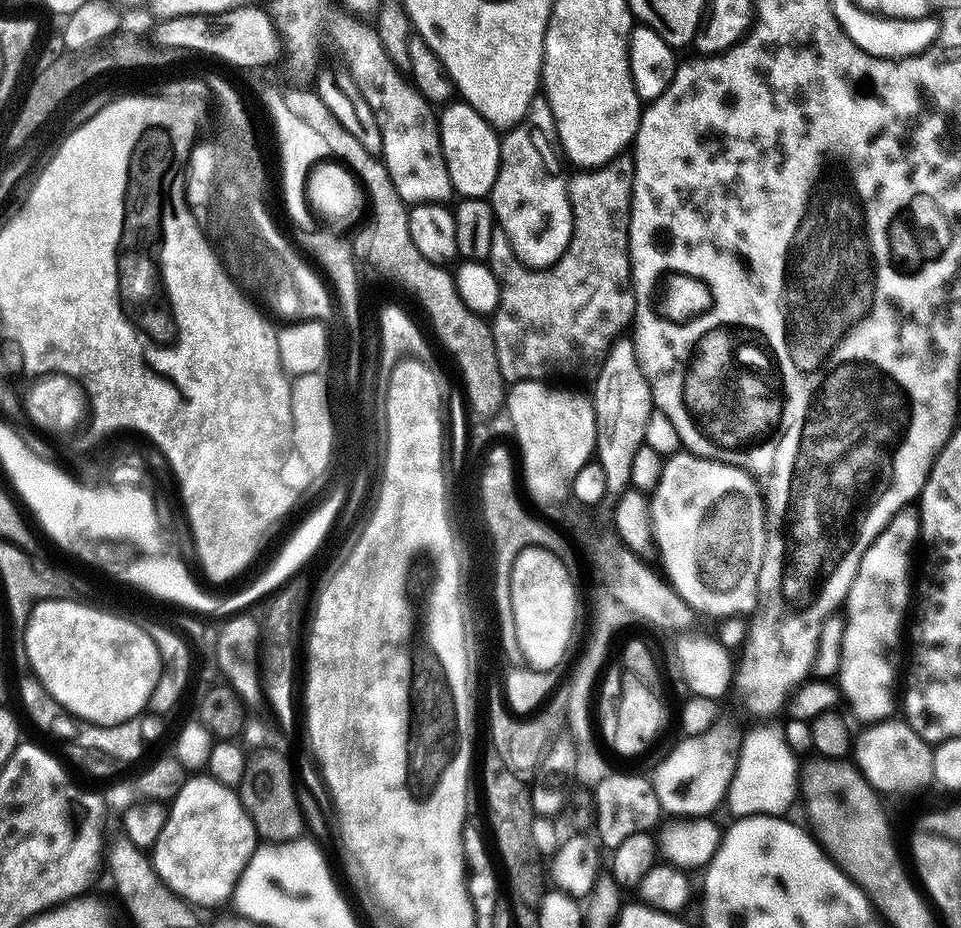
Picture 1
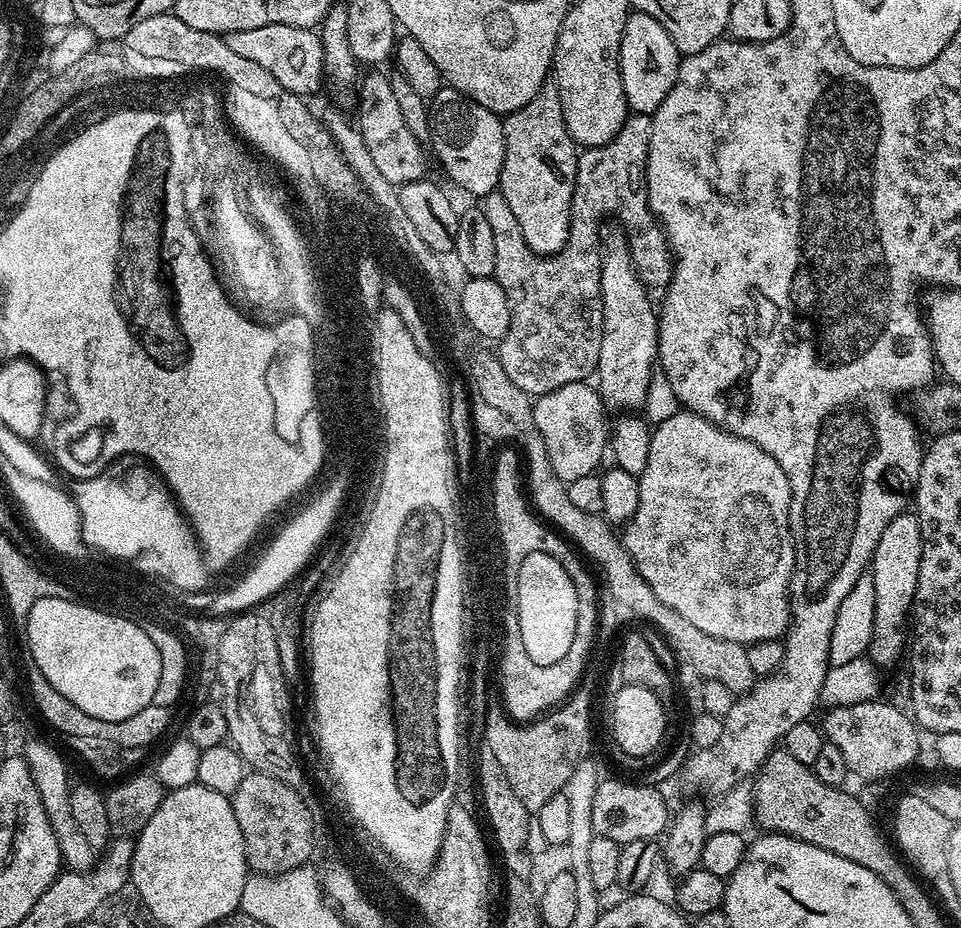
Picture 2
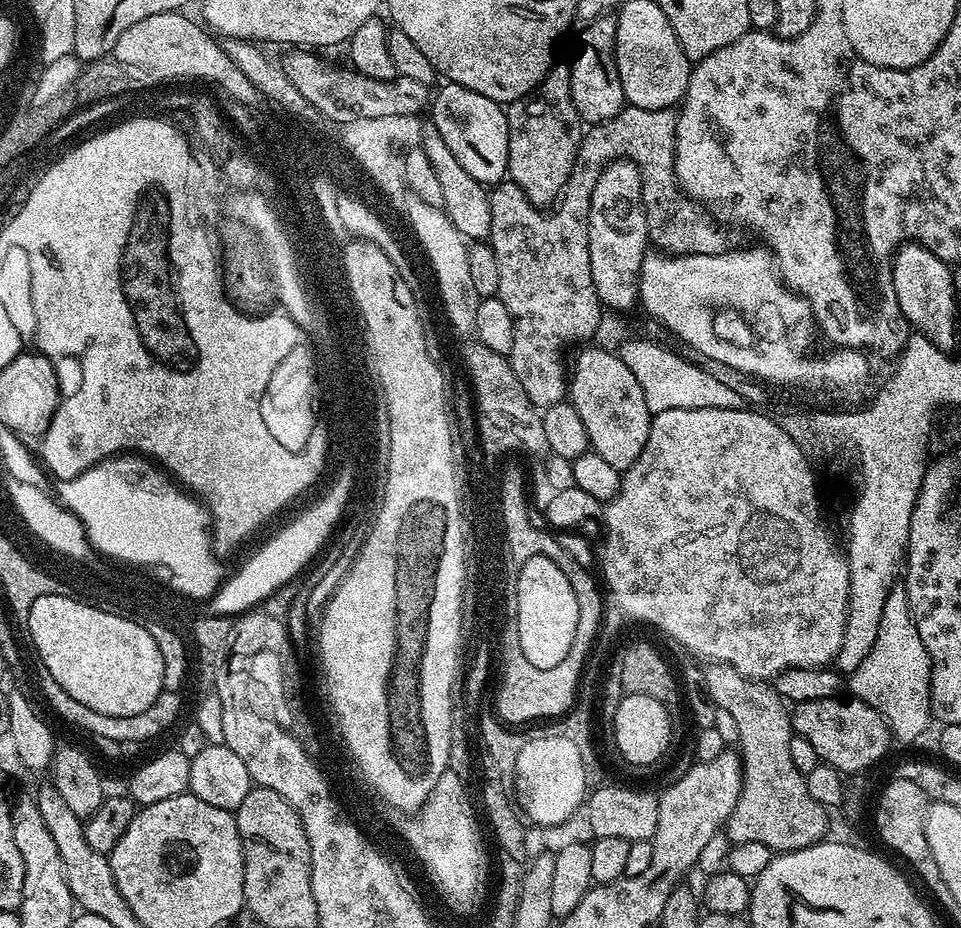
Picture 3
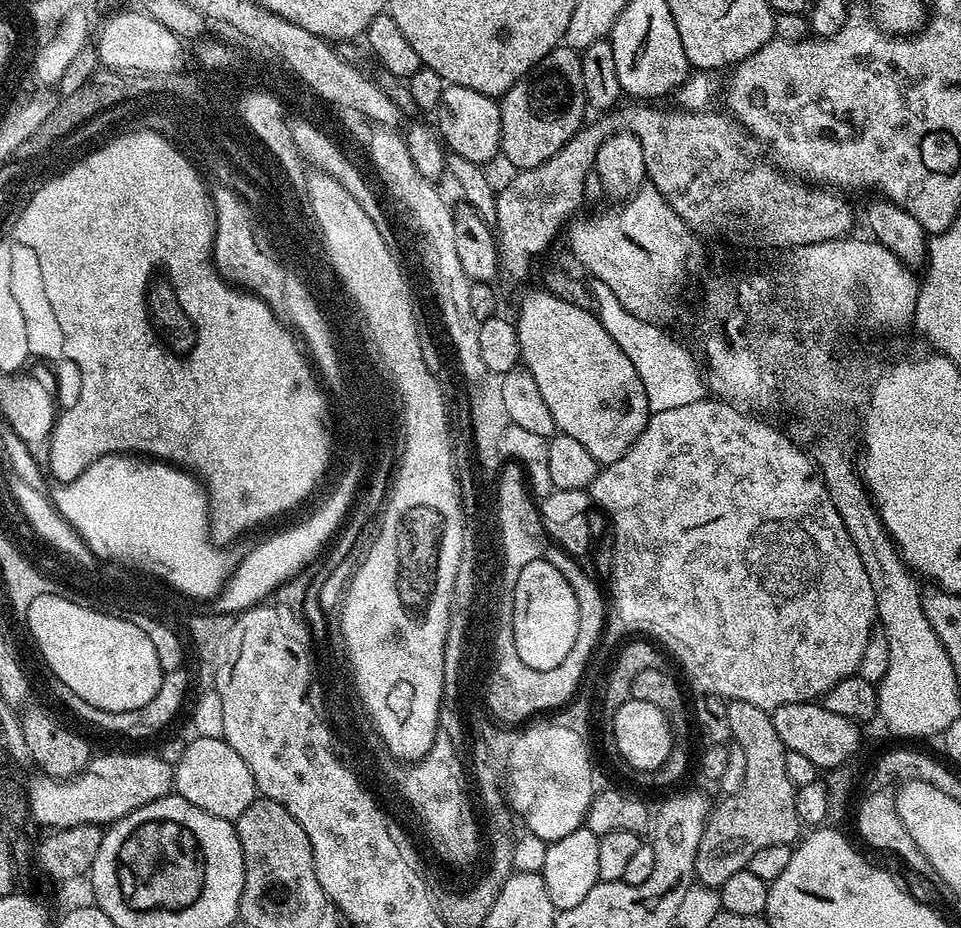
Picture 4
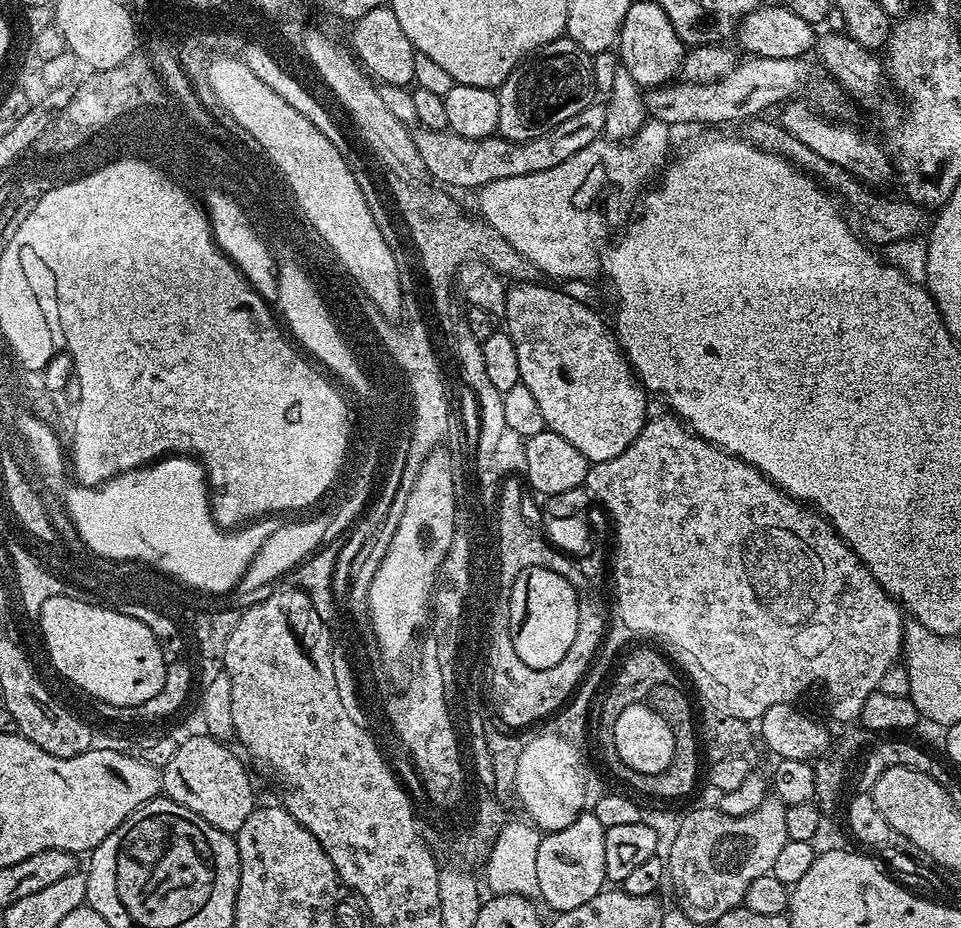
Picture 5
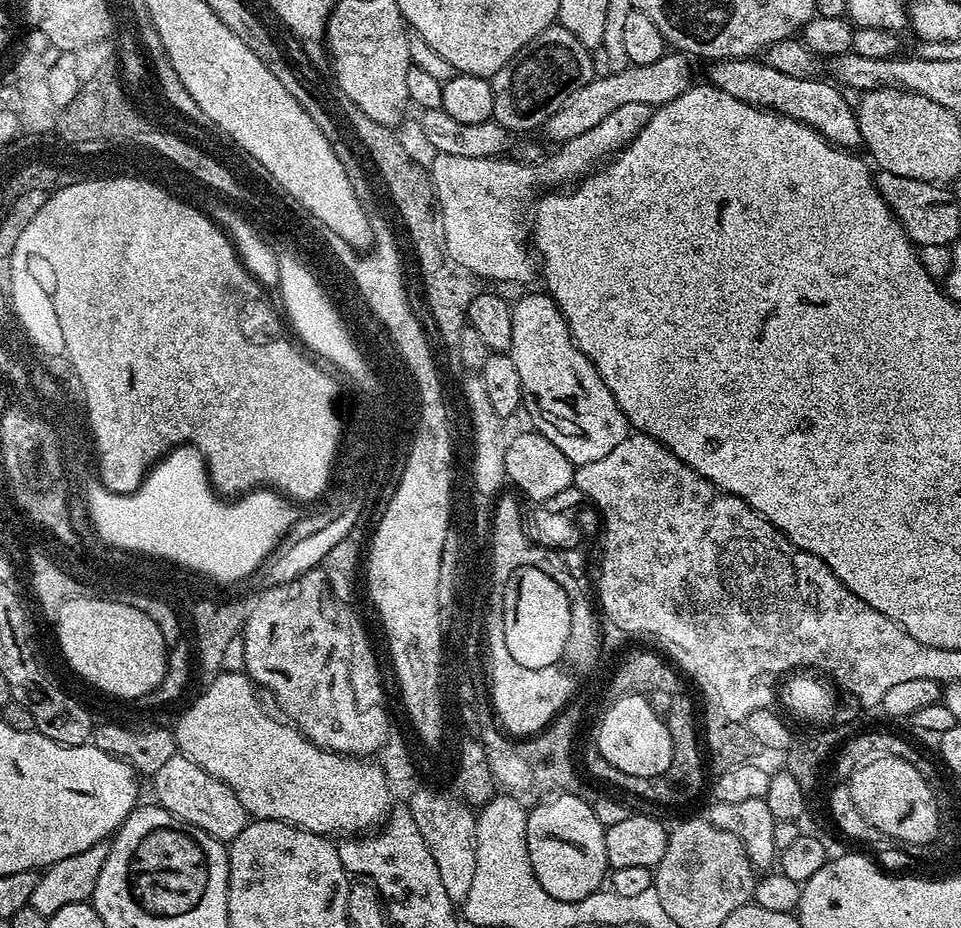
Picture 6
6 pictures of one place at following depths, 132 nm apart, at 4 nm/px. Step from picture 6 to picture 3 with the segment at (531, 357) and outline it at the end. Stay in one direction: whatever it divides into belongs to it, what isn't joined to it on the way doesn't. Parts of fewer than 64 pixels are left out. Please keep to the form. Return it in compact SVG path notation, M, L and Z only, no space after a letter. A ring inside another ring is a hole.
M584 346L577 352L576 361L570 364L570 403L586 428L591 451L606 458L611 466L627 470L642 454L650 434L653 414L647 408L645 395L630 367L615 351Z

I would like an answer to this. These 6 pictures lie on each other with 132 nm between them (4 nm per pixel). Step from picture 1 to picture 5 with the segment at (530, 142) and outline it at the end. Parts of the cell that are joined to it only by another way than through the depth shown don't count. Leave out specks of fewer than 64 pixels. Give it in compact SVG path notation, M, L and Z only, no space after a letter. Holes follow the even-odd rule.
M561 38L542 46L539 52L533 52L526 60L521 60L506 78L506 82L498 89L498 132L508 140L529 140L538 138L554 126L566 122L566 118L574 118L578 110L585 110L597 99L598 89L594 82L593 55L587 53L578 42Z

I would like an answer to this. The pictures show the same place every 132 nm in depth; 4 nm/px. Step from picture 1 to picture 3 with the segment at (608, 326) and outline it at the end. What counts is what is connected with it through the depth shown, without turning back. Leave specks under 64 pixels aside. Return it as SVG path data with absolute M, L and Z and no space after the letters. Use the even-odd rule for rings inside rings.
M626 106L614 118L591 125L581 135L580 149L572 173L551 210L532 204L530 198L526 198L524 191L511 178L489 191L490 234L487 243L494 250L494 258L498 258L496 295L500 297L506 310L510 310L512 319L514 346L510 353L511 366L513 374L536 408L547 410L566 400L570 380L566 375L564 351L571 344L580 346L591 341L600 320L602 305L591 278L590 246L587 245L587 218L595 183L607 164L613 160L630 160L636 164L637 170L644 168L644 172L668 172L668 164L676 164L676 118L677 113L672 108L642 110Z

